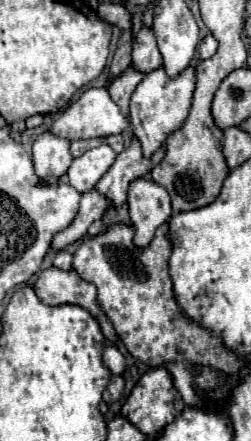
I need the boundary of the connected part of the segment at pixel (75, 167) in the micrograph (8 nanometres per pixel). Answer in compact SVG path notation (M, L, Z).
M102 143L96 149L90 149L88 153L72 161L68 169L70 185L80 193L90 191L102 179L102 175L110 169L114 159L116 159L116 153L108 143Z

